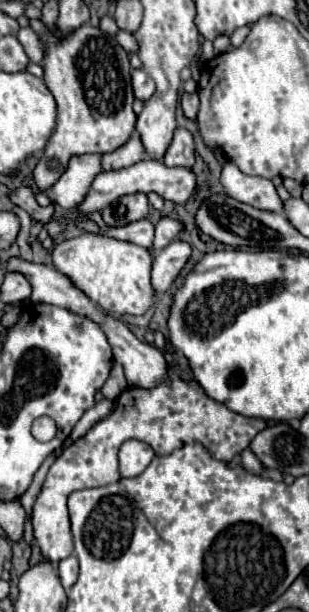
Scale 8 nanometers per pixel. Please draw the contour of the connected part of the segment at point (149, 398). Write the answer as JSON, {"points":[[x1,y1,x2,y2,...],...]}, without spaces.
{"points":[[170,365,166,379,156,387,126,387,114,401,112,413,98,421,84,437,68,445,62,455,52,463,32,509,34,537,42,555,52,563,58,563,72,555,74,543,70,535,66,499,76,489,92,489,116,483,120,479,118,449,124,441,138,439,148,443,158,455,170,455,170,451,180,447,180,439,198,439,216,459,230,461,236,453,244,451,254,435,266,429,266,425,268,423,264,419,244,417,230,411,224,403,210,399,196,379,182,379,178,371]]}

